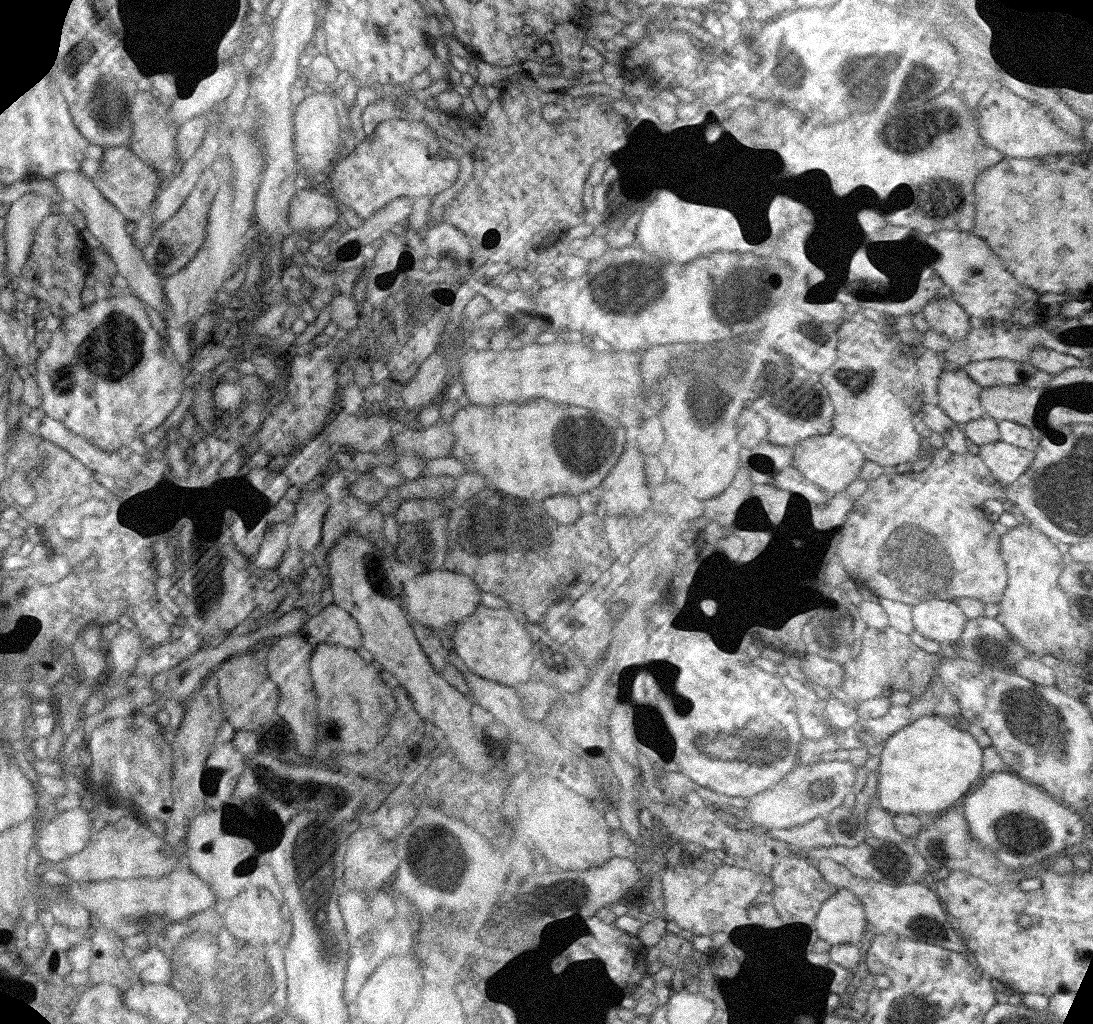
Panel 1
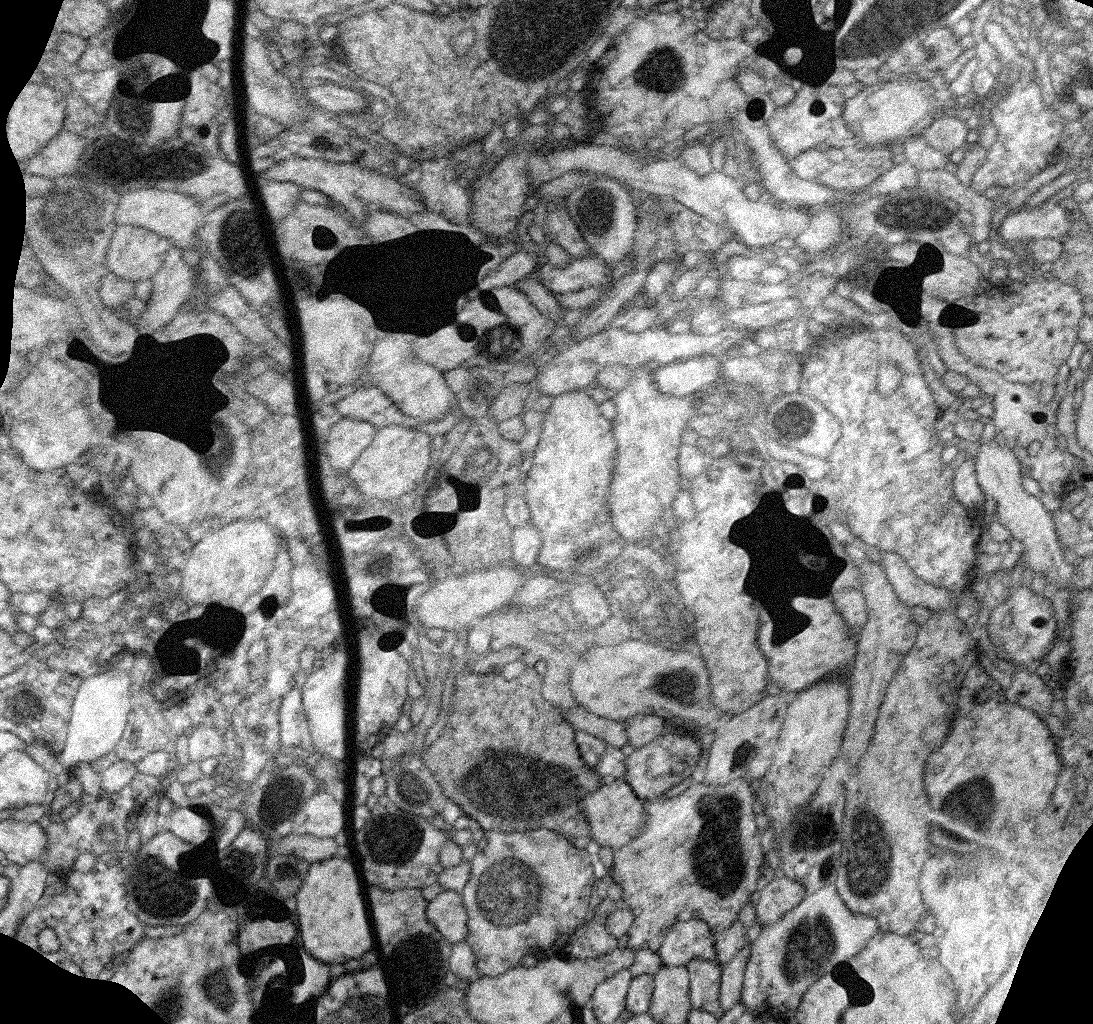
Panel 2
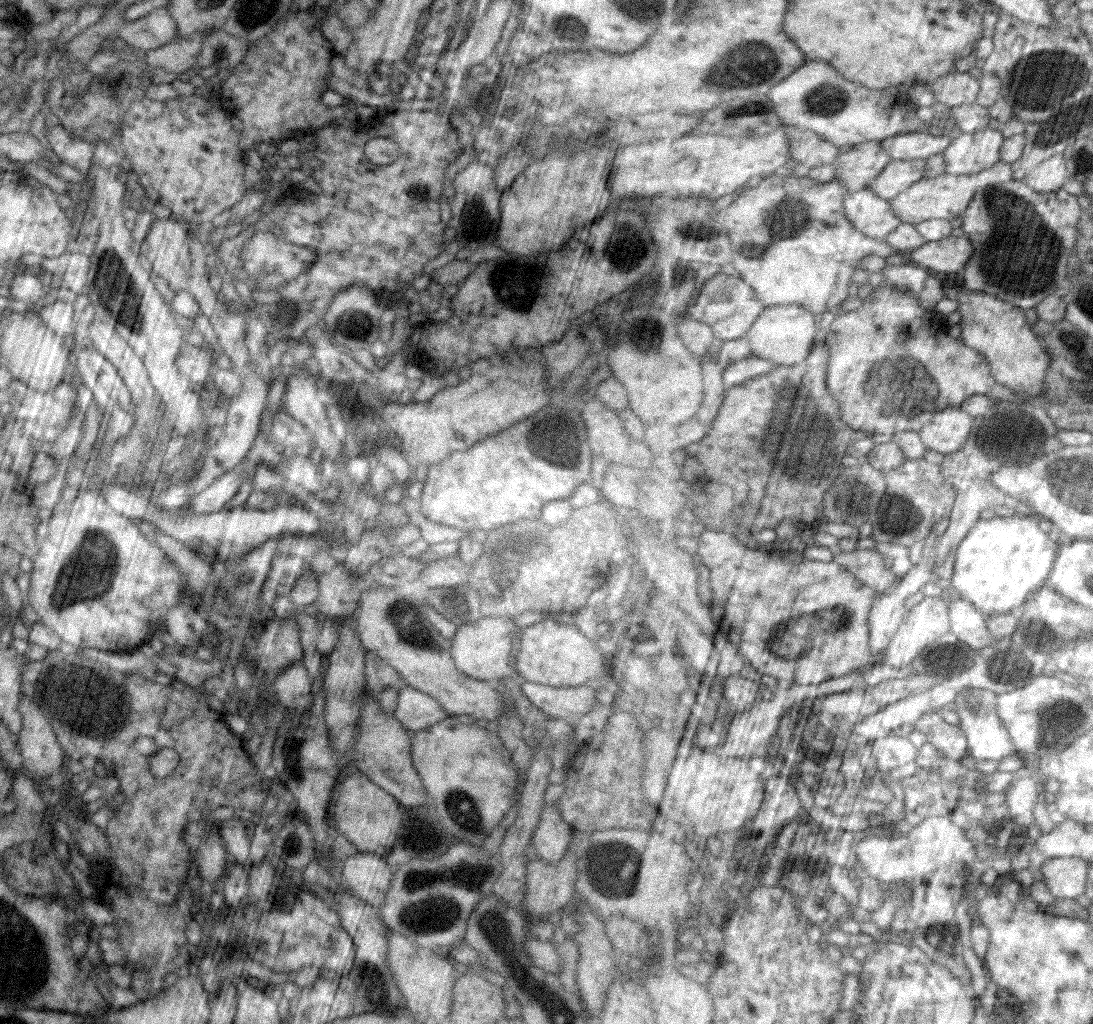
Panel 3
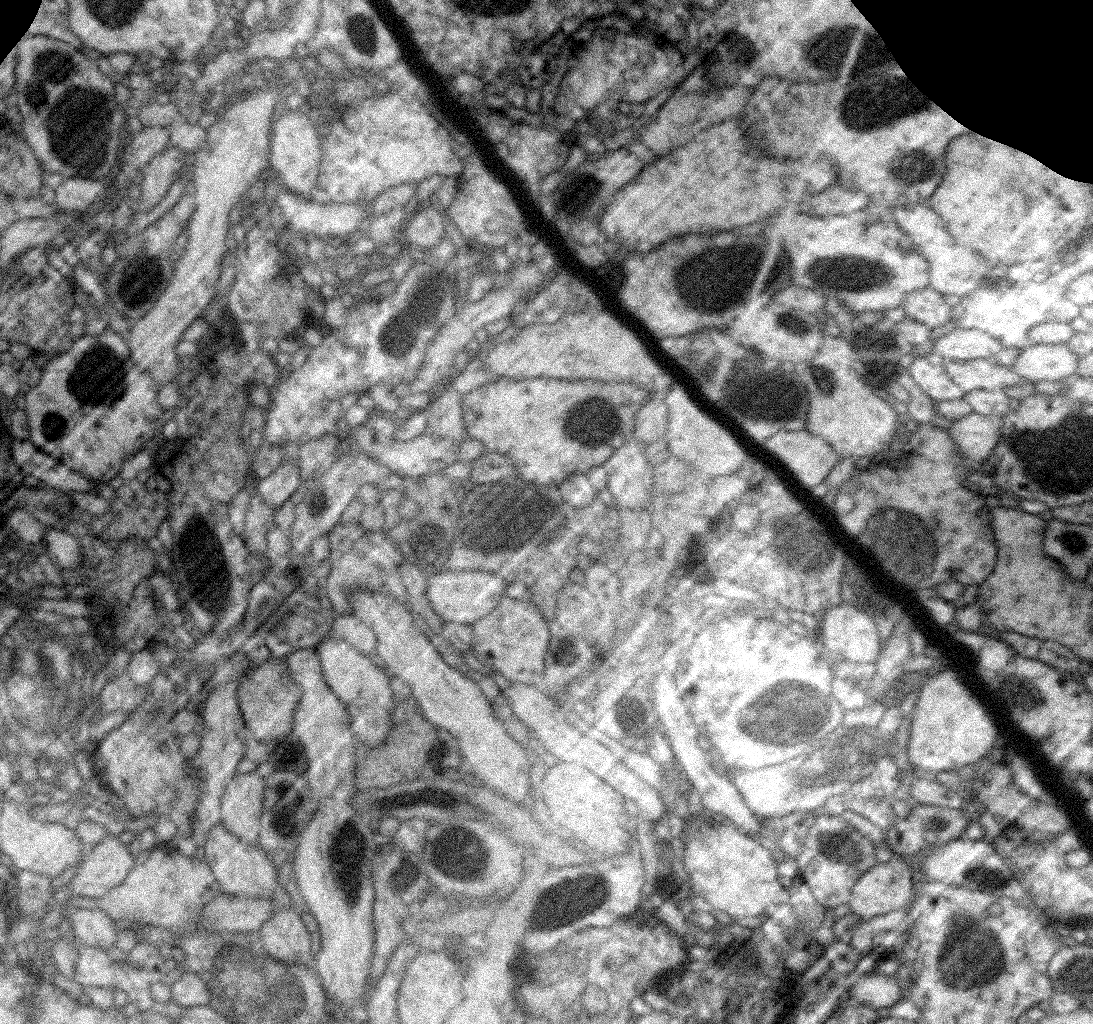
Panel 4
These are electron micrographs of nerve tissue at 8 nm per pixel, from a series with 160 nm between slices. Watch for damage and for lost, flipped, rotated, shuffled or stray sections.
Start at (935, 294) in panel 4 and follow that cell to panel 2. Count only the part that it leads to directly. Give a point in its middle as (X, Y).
(780, 896)

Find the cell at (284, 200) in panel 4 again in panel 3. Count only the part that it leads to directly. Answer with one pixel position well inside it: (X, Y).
(193, 363)

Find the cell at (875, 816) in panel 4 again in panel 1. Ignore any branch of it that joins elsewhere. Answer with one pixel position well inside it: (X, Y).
(816, 835)

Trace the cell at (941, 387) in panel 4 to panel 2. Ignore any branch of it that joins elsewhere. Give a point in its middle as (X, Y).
(680, 946)

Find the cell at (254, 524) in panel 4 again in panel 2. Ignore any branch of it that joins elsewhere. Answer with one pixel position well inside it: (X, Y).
(448, 198)

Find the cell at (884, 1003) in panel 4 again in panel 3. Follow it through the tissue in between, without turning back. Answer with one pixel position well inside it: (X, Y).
(1070, 839)

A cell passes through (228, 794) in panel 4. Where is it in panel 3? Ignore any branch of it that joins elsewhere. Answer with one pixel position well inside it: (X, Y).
(368, 877)

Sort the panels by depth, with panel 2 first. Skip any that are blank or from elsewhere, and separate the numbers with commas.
2, 3, 1, 4

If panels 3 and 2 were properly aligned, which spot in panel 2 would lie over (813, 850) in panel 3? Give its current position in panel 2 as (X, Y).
(145, 617)

